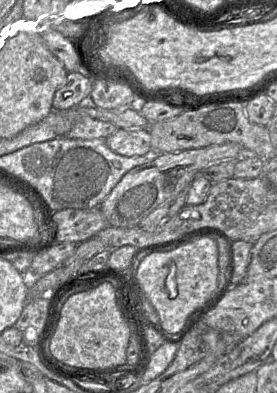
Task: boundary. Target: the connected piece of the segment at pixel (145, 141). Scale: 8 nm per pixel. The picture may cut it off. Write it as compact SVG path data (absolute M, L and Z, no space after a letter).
M118 128L106 138L108 147L126 157L142 156L152 150L151 135L145 129Z

